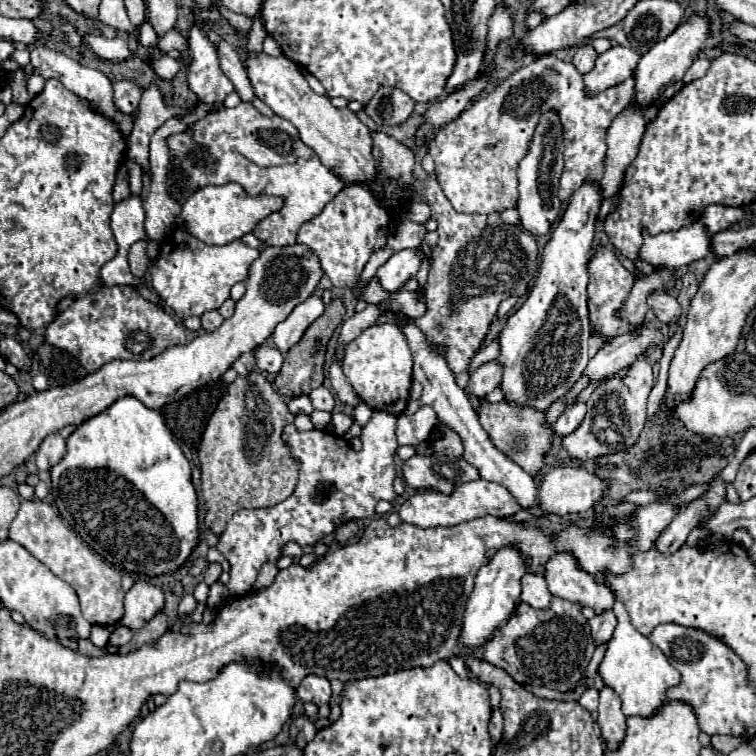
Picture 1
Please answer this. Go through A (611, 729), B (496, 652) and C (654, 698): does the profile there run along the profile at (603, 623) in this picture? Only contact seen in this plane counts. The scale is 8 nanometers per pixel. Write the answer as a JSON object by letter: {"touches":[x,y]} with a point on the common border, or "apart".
{"A":"apart","B":{"touches":[591,634]},"C":{"touches":[615,626]}}

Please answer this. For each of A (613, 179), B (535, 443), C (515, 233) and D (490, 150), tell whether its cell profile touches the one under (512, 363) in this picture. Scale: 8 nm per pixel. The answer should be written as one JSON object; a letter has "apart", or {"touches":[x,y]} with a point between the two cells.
{"A":{"touches":[601,190]},"B":{"touches":[523,407]},"C":{"touches":[538,267]},"D":{"touches":[579,186]}}

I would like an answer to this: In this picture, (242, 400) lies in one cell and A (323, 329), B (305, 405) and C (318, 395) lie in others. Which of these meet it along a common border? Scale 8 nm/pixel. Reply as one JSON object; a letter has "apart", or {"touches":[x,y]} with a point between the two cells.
{"A":{"touches":[275,390]},"B":{"touches":[289,410]},"C":"apart"}

